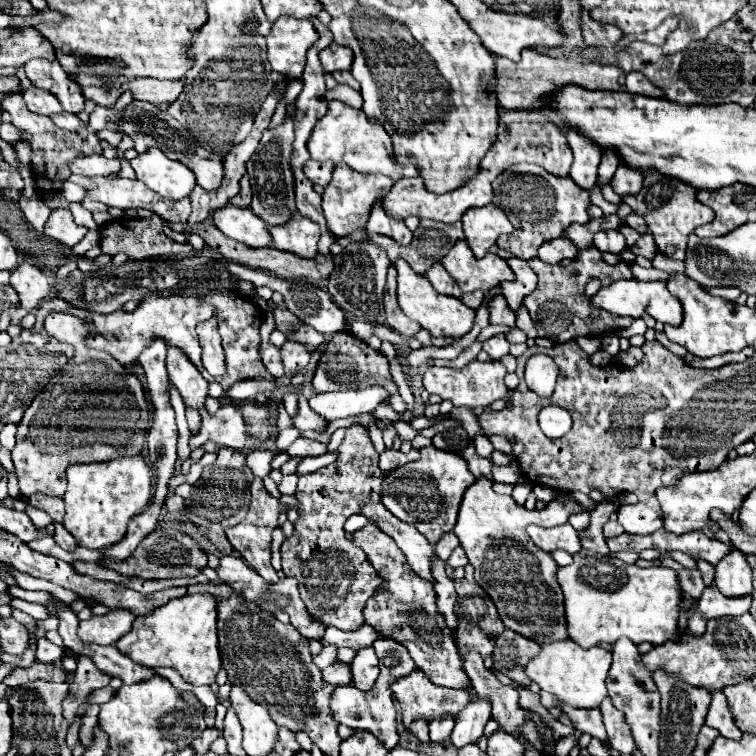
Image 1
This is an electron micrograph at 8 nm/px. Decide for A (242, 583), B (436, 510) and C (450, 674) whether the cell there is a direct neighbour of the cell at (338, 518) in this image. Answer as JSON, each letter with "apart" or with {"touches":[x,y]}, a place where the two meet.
{"A":{"touches":[304,603]},"B":{"touches":[381,488]},"C":{"touches":[376,570]}}

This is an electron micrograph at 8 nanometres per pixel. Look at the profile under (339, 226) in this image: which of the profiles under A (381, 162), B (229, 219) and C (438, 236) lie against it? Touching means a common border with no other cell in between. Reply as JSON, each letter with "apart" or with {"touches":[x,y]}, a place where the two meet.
{"A":{"touches":[357,170]},"B":"apart","C":{"touches":[351,233]}}

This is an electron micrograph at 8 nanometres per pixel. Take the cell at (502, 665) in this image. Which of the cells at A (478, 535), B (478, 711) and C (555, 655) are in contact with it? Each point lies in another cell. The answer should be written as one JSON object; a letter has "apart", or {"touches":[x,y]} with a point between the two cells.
{"A":{"touches":[523,635]},"B":"apart","C":{"touches":[528,662]}}

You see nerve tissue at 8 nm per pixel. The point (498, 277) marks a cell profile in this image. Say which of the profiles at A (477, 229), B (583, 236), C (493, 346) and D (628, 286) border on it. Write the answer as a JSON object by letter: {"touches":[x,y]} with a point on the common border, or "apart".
{"A":{"touches":[472,251]},"B":"apart","C":"apart","D":"apart"}

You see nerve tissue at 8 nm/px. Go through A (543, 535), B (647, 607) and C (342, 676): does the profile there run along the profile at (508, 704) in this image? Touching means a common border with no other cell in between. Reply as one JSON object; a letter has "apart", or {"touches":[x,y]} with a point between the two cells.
{"A":"apart","B":"apart","C":"apart"}

